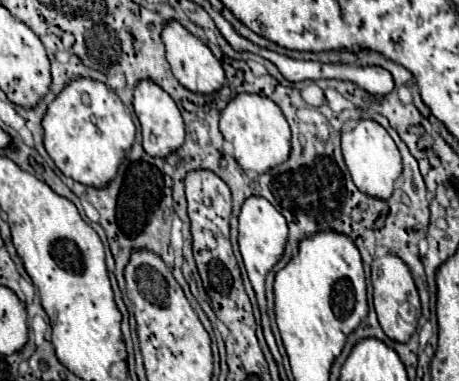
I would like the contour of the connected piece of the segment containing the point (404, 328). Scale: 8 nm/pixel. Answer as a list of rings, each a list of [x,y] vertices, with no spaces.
[[[386,255],[386,257],[380,257],[380,259],[374,259],[372,263],[372,287],[374,287],[374,309],[378,313],[378,321],[384,329],[384,333],[394,339],[394,341],[408,341],[410,335],[416,331],[416,323],[406,323],[398,309],[402,303],[406,303],[406,295],[408,295],[408,303],[420,311],[420,299],[418,299],[418,291],[416,291],[416,285],[414,285],[414,279],[410,275],[410,269],[406,267],[406,263],[396,257],[396,255]]]

